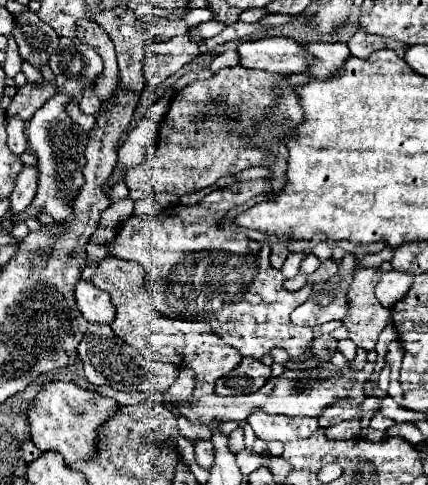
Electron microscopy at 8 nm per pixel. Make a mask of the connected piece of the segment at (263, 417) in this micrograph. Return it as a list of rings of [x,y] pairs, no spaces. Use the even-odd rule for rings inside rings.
[[[252,411],[246,419],[254,429],[258,439],[264,441],[294,441],[308,439],[318,429],[318,419],[312,417],[286,417],[286,415],[268,415],[264,411]]]

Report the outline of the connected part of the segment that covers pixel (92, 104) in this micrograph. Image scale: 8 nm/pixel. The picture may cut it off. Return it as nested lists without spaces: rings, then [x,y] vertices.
[[[90,85],[88,89],[84,89],[84,97],[82,97],[82,101],[78,103],[78,107],[80,107],[80,111],[86,113],[86,115],[98,115],[98,111],[100,111],[100,107],[102,107],[102,101],[94,95],[94,85]]]

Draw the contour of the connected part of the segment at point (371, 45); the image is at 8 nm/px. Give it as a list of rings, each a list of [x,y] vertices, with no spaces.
[[[358,29],[350,41],[348,41],[348,49],[354,57],[362,57],[362,59],[368,59],[374,51],[378,49],[384,49],[388,47],[388,39],[386,37],[380,37],[380,35],[370,35],[370,33],[364,33],[362,29]]]

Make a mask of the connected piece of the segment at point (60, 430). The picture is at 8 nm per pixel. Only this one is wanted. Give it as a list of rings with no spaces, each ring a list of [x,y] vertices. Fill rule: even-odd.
[[[68,381],[46,383],[32,399],[26,417],[30,423],[30,441],[40,451],[56,451],[70,465],[78,459],[88,459],[96,447],[96,429],[118,411],[118,403],[98,391],[80,389]]]

